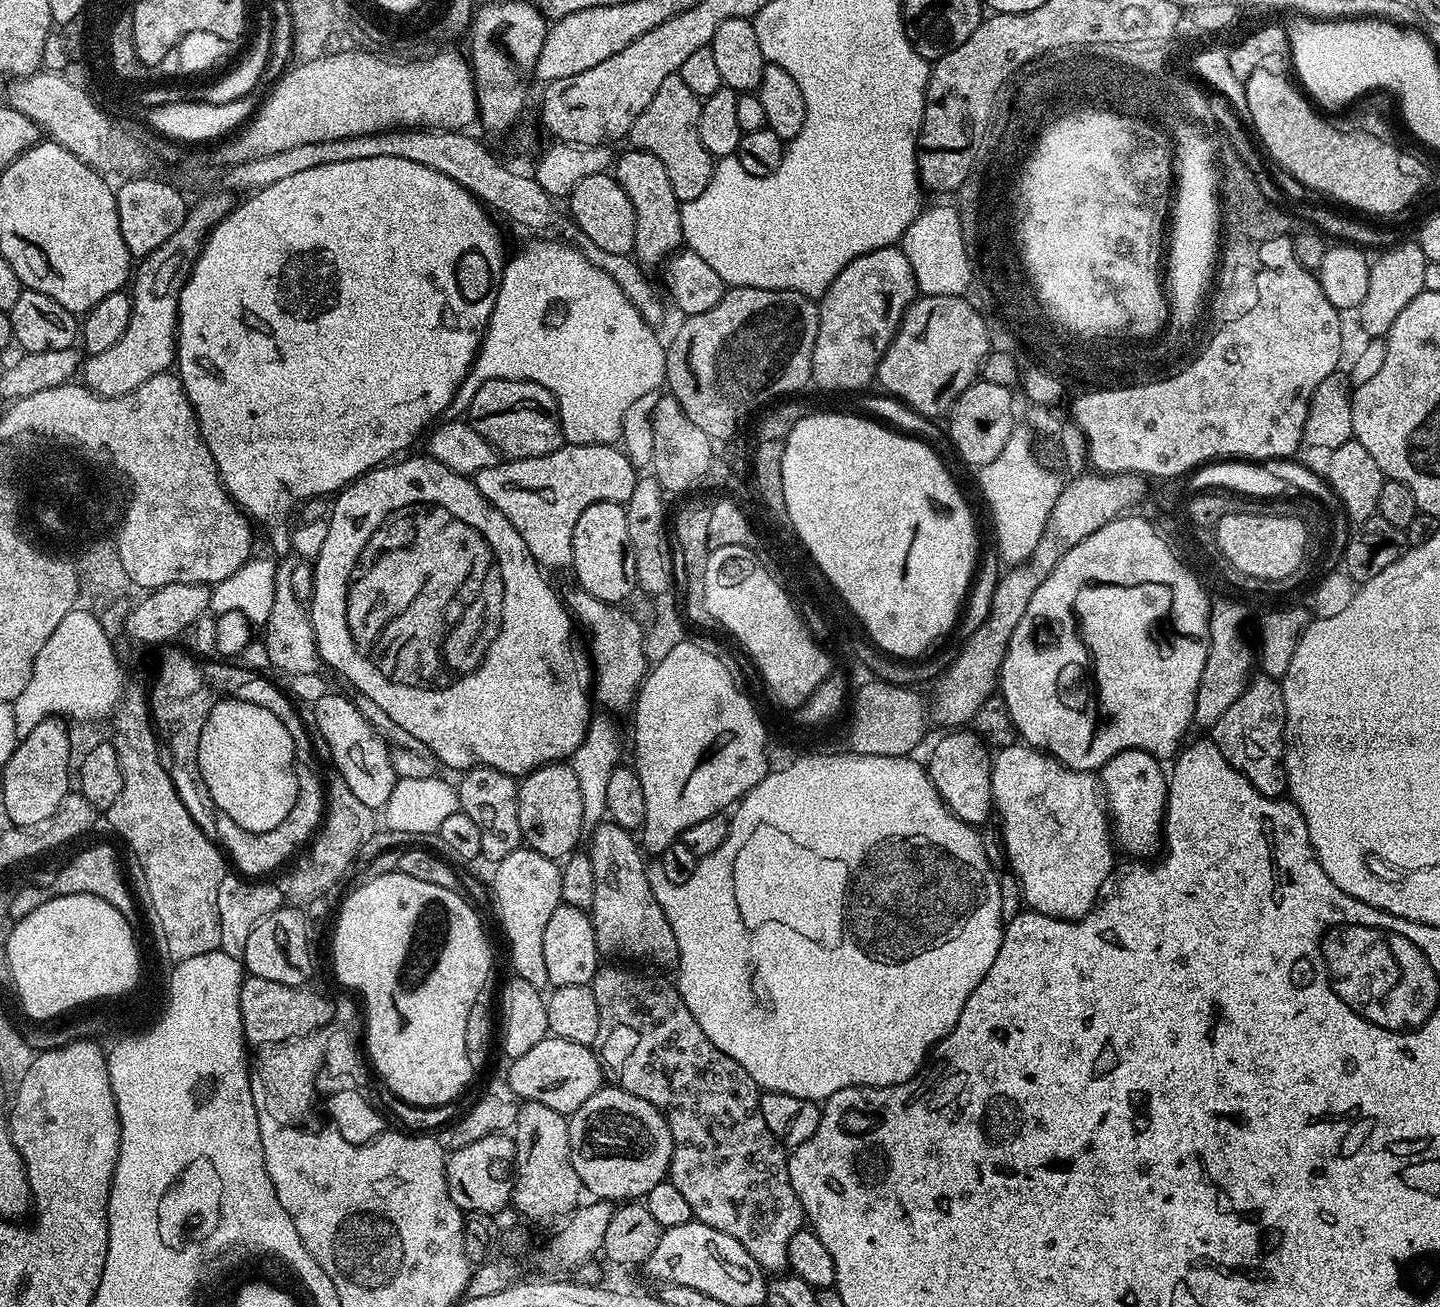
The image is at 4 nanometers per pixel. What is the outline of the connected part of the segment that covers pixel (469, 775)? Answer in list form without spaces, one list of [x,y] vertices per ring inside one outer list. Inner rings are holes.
[[[469,768],[461,776],[464,777],[458,783],[460,811],[470,814],[470,819],[478,826],[482,837],[480,854],[499,862],[522,844],[518,826],[517,777],[493,768]]]

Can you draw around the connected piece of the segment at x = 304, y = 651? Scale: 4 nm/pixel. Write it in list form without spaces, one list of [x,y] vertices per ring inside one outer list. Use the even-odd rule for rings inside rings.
[[[288,556],[279,559],[275,572],[274,603],[270,618],[265,627],[264,643],[267,646],[269,663],[288,673],[302,674],[312,673],[320,666],[319,652],[316,646],[316,637],[313,634],[311,615],[307,607],[300,602],[294,588],[294,574],[296,572],[295,560]]]

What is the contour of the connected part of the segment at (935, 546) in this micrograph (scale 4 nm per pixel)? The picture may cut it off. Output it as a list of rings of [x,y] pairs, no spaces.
[[[825,410],[813,420],[804,420],[796,432],[790,433],[788,439],[788,456],[782,458],[782,479],[784,492],[788,492],[790,519],[796,520],[798,534],[804,536],[808,548],[812,548],[815,560],[828,568],[828,576],[836,580],[838,591],[844,592],[845,598],[852,600],[852,608],[860,612],[862,628],[867,639],[879,651],[897,658],[920,658],[929,651],[928,648],[939,636],[944,636],[956,624],[956,615],[960,612],[960,603],[968,592],[968,583],[972,580],[972,571],[976,568],[976,520],[972,517],[972,508],[964,501],[960,493],[958,480],[948,480],[944,468],[936,464],[936,456],[922,447],[919,438],[911,434],[901,434],[867,415],[847,416],[844,412]]]

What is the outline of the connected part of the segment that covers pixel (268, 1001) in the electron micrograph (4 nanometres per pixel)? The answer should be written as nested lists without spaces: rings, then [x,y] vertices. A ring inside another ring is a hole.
[[[248,976],[243,983],[240,991],[240,1017],[244,1039],[249,1045],[286,1044],[332,1022],[333,1005],[322,993],[311,992],[311,987],[282,986],[282,982],[269,982],[257,976]]]

